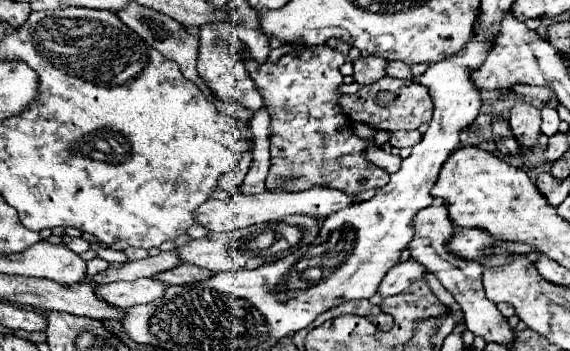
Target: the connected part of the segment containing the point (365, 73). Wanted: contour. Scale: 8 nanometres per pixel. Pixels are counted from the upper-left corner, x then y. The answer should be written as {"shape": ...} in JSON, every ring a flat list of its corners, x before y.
{"shape":[[369,55,367,58,359,58,353,62,354,81,364,86,379,80,385,74,385,60,377,58,375,55]]}

